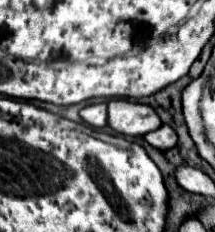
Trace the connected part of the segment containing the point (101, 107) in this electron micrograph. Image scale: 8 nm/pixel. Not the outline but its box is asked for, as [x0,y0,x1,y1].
[80,102,106,128]

